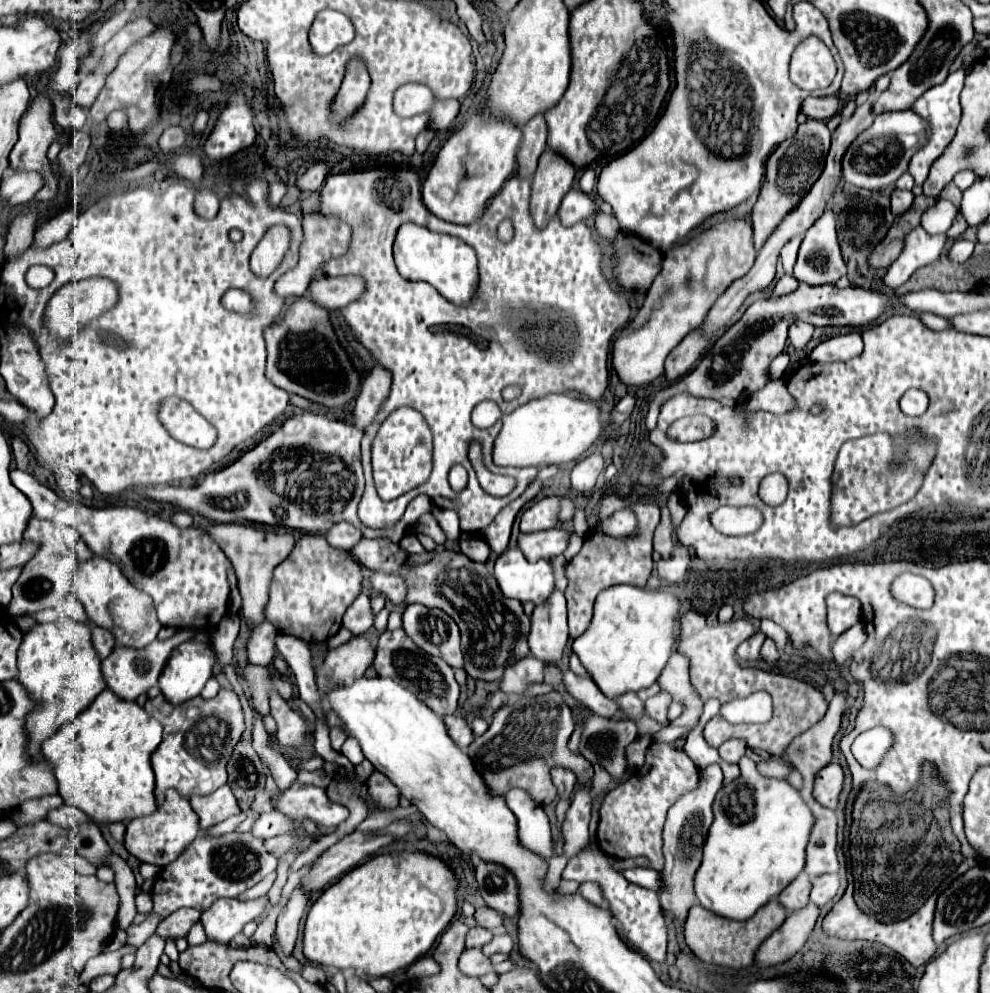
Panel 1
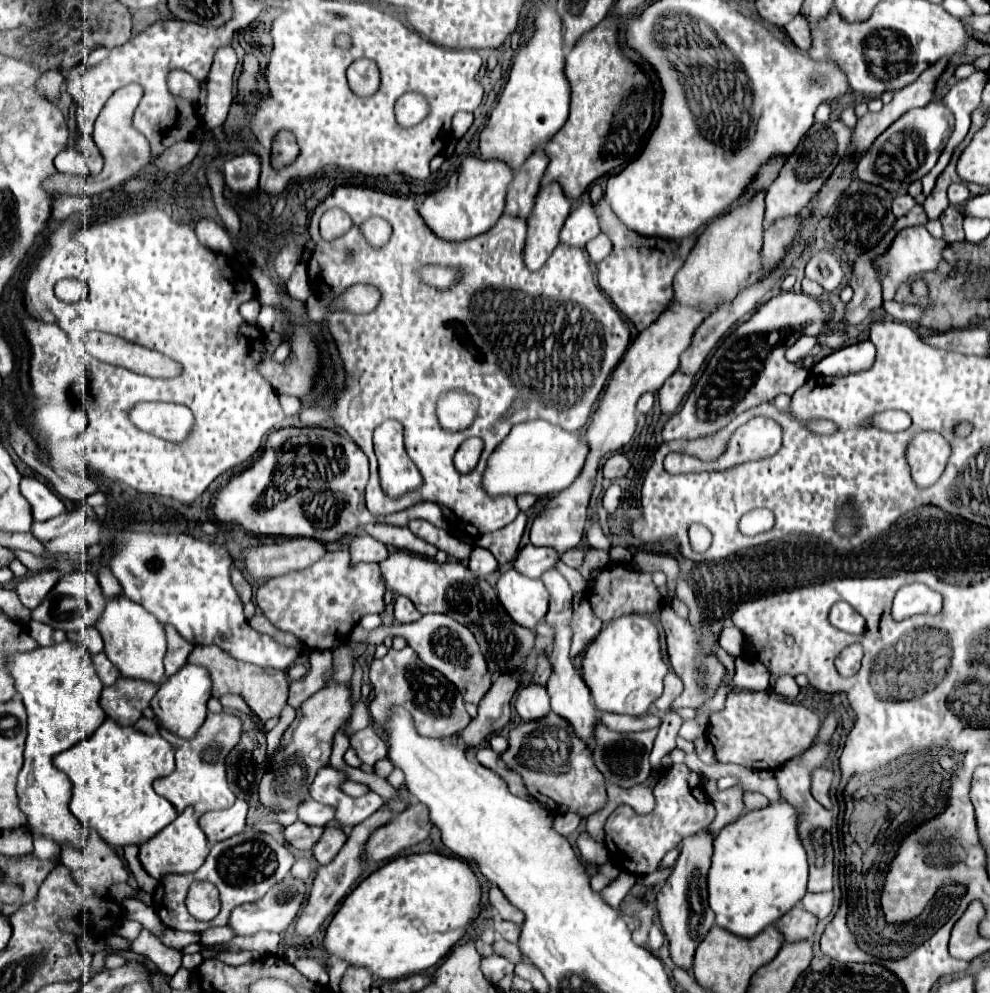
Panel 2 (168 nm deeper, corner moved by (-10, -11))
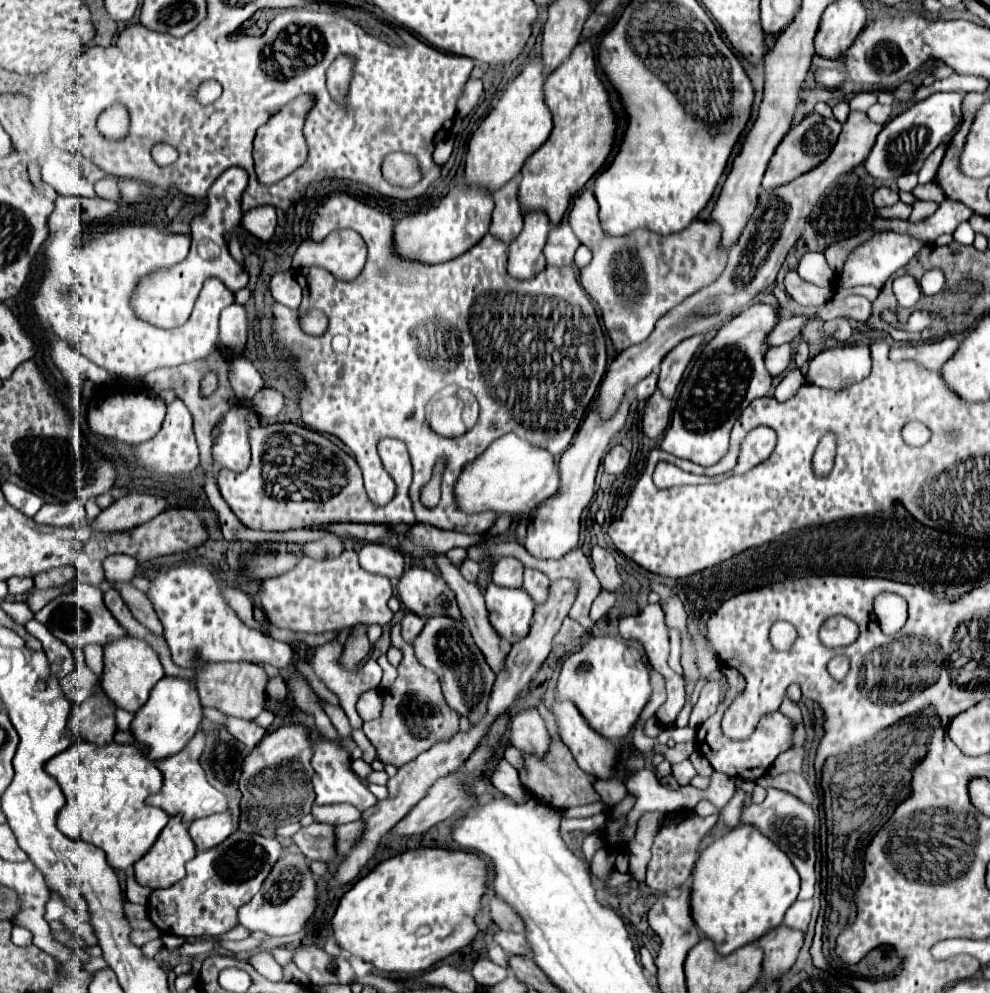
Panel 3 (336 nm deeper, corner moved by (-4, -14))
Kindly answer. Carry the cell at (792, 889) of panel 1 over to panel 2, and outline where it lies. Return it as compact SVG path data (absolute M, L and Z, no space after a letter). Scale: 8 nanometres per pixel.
M801 904L791 908L791 912L787 912L783 918L779 918L775 922L775 928L779 932L783 932L783 938L787 944L813 938L815 926L817 926L815 916L811 916L807 910L803 910Z

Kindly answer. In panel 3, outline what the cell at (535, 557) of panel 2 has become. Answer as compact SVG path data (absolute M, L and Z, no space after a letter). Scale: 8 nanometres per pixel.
M501 557L493 567L493 583L503 587L521 587L525 565L515 557Z

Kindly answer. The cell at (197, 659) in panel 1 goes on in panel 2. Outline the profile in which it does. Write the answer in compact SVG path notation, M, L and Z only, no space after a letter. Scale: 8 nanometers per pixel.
M185 664L177 674L169 676L157 690L157 696L151 700L151 710L155 714L157 728L171 732L183 740L189 740L197 734L199 726L207 716L207 700L211 698L211 678L205 668L195 664Z

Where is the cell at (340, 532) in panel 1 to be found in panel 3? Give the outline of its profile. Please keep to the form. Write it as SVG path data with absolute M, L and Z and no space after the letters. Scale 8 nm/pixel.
M365 543L359 551L359 563L365 571L397 579L405 569L405 557L399 549L393 549L383 543Z

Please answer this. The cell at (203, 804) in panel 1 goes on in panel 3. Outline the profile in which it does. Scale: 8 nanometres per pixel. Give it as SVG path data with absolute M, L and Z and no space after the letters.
M229 811L197 819L189 825L189 835L195 841L197 851L205 851L223 843L233 831L235 827L233 827Z

